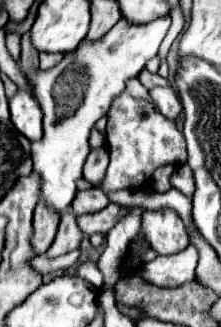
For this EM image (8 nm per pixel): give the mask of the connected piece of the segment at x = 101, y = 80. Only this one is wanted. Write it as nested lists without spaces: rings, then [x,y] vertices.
[[[170,16],[148,24],[130,24],[118,20],[100,40],[84,40],[74,52],[52,70],[30,72],[34,96],[44,112],[44,136],[32,144],[34,170],[42,176],[42,200],[56,212],[64,212],[74,194],[76,180],[82,178],[82,166],[90,152],[88,138],[94,124],[106,116],[112,100],[126,88],[126,80],[138,76],[146,62],[158,54],[158,46],[170,28]]]

